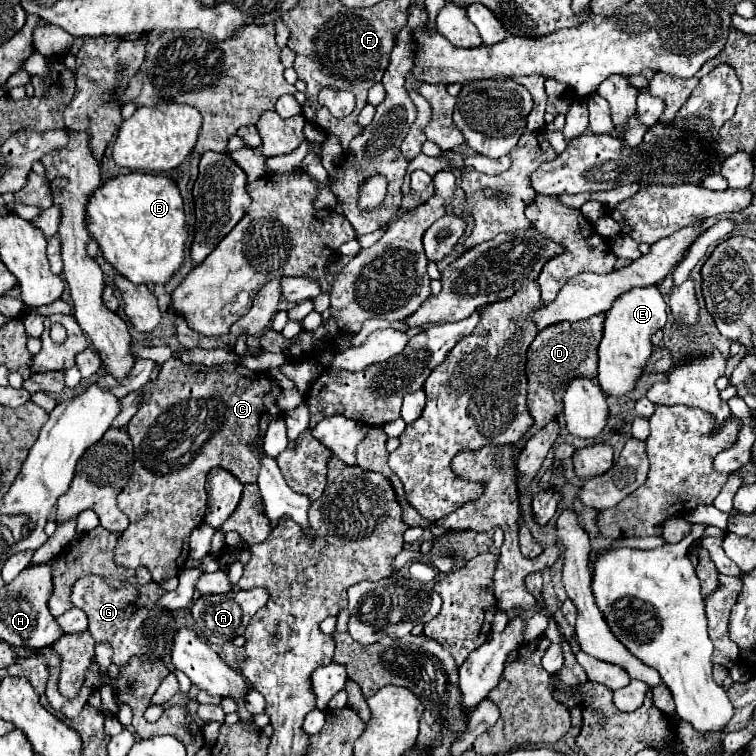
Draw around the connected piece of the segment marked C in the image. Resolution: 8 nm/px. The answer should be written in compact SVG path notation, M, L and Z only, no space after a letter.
M168 359L162 365L158 377L140 389L142 405L128 423L128 435L134 443L136 461L130 483L126 483L118 495L118 507L130 517L130 527L120 537L120 541L126 545L116 545L114 551L118 565L146 565L156 583L168 581L184 569L188 559L188 537L206 515L208 499L204 483L210 469L224 467L242 485L256 483L260 471L258 459L262 459L262 445L268 423L270 419L280 419L284 415L276 405L280 391L280 385L270 375L250 371L234 363L204 367L184 365L180 359Z

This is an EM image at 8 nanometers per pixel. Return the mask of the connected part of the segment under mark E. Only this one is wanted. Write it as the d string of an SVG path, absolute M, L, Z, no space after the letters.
M656 285L652 289L630 289L614 301L612 309L606 313L604 337L598 347L598 381L606 395L620 399L636 389L646 361L652 355L652 335L666 325L666 309L668 307Z

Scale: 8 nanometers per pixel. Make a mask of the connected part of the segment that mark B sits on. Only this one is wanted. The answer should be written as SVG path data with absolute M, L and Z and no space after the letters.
M128 173L106 181L102 187L94 191L94 195L88 201L86 221L88 221L88 231L92 233L94 241L100 245L104 259L132 283L164 285L184 263L186 241L188 241L184 201L178 191L178 185L168 177L154 173Z

